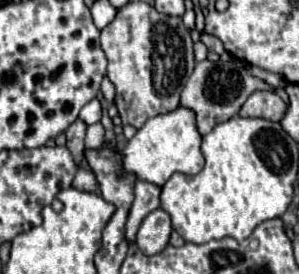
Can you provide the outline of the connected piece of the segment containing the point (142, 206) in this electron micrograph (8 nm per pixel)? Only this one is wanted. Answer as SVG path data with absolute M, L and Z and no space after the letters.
M136 181L134 183L134 203L130 207L128 221L126 221L126 241L128 243L136 241L136 231L142 219L158 207L160 207L160 189L146 181Z

